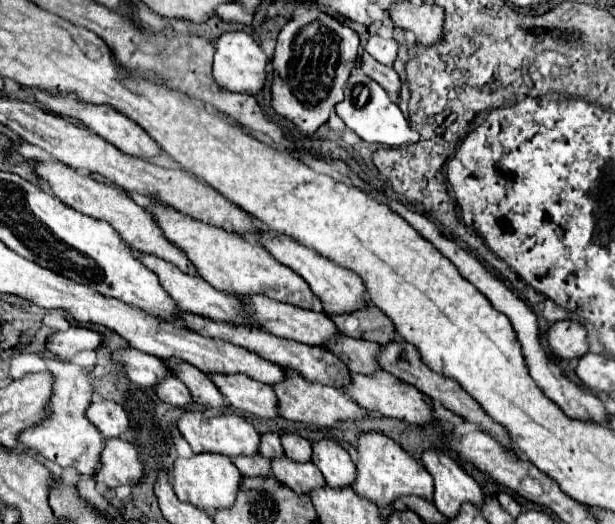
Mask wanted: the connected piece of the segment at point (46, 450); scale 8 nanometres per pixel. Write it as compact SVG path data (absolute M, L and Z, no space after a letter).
M48 358L46 362L50 362L50 372L54 372L56 376L54 396L52 396L52 418L38 424L36 428L24 430L20 434L20 442L26 448L40 452L44 458L60 466L72 466L80 472L80 476L92 478L94 472L98 472L98 464L102 464L100 456L106 442L106 438L98 432L98 428L94 428L94 424L86 420L86 408L92 402L96 376L72 362L62 362L56 358Z

